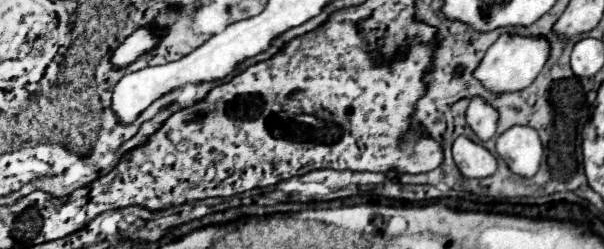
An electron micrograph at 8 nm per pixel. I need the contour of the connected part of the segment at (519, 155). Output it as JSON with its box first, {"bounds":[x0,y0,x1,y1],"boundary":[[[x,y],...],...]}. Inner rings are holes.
{"bounds":[496,127,542,177],"boundary":[[[510,127],[496,139],[496,151],[516,175],[532,177],[540,167],[542,145],[538,133],[532,127]]]}

